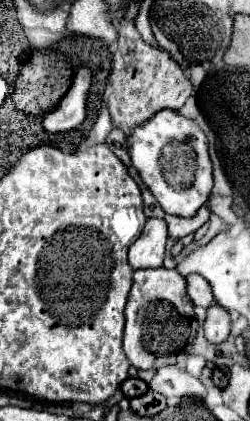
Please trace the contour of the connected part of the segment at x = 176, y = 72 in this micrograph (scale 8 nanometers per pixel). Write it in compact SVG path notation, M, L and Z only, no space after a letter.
M127 17L119 21L119 39L117 51L112 58L111 75L109 75L107 106L111 111L113 123L125 123L129 129L147 121L161 109L179 109L193 95L191 81L185 77L183 69L161 49L147 45L137 29L135 23Z

